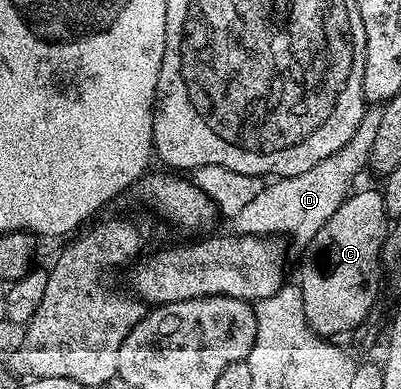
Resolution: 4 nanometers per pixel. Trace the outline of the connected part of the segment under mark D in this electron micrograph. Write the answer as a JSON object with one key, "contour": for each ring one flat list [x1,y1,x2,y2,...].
{"contour":[[370,105,344,148,339,148,333,155,325,157,320,163,309,168,308,172,274,179,273,184,266,183,261,192,257,192,256,198,252,199,243,211,237,212,237,216,231,220,234,233,259,237,287,234,294,238,299,248,306,247,313,236,325,226,329,217,333,216,344,200,350,197,355,178,362,169,366,169,370,161,372,143,383,116,382,105]]}

